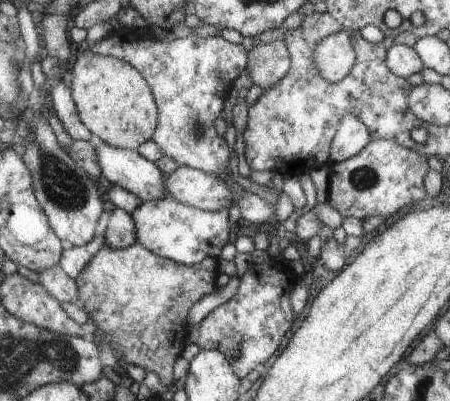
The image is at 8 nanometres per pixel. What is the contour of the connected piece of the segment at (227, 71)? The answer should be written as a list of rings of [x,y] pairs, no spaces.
[[[115,30],[100,42],[88,46],[92,54],[113,56],[129,62],[140,72],[150,85],[156,101],[156,130],[151,140],[156,142],[162,154],[170,156],[180,165],[195,167],[208,174],[219,175],[228,182],[235,191],[235,202],[240,208],[241,217],[252,224],[261,226],[278,225],[275,206],[270,206],[260,196],[246,192],[238,186],[234,176],[228,170],[230,152],[228,144],[216,132],[216,118],[221,116],[224,98],[232,86],[232,82],[246,70],[246,50],[241,44],[230,44],[221,36],[200,37],[189,35],[177,38],[172,42],[150,40],[150,38],[124,38]]]

